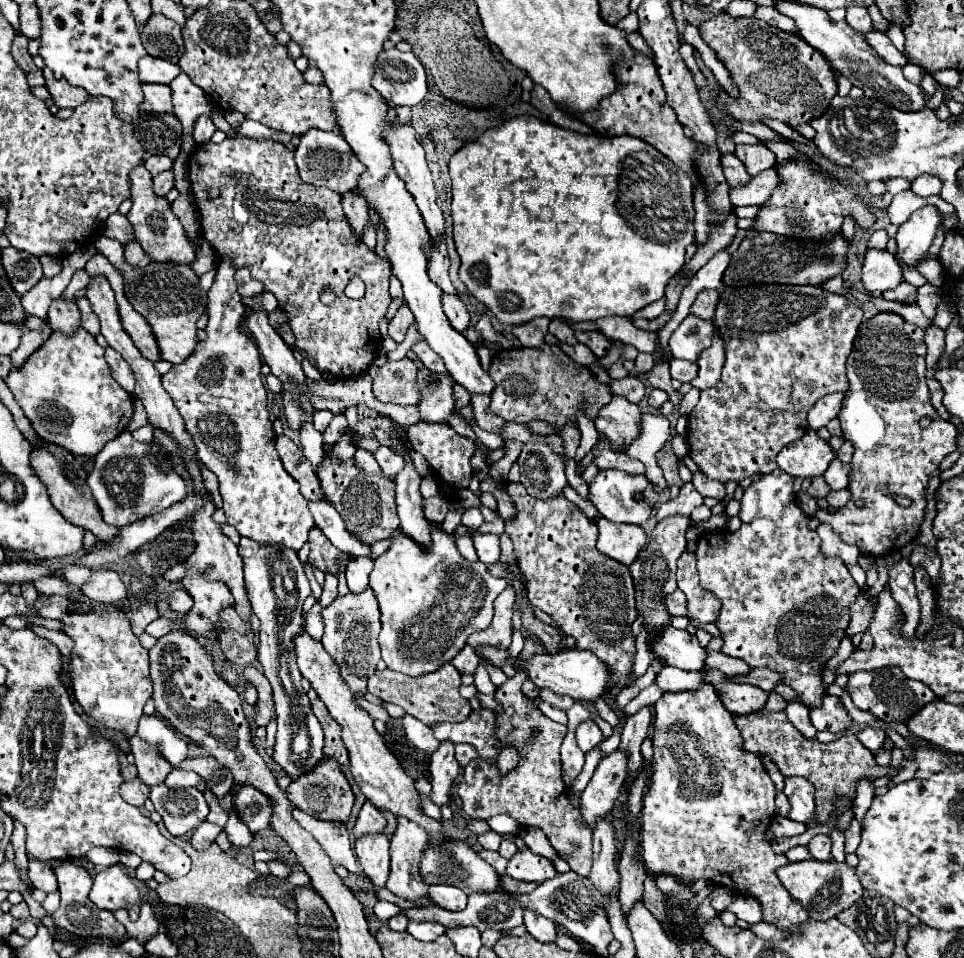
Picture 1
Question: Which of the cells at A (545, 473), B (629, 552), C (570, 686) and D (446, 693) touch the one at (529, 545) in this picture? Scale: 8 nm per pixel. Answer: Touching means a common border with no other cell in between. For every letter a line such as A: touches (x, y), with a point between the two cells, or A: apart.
A: touches (537, 498)
B: touches (606, 554)
C: touches (599, 660)
D: apart

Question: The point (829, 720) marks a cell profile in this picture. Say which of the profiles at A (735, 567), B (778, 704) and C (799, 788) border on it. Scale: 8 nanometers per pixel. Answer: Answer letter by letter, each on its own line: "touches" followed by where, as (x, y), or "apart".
A: touches (819, 703)
B: apart
C: apart

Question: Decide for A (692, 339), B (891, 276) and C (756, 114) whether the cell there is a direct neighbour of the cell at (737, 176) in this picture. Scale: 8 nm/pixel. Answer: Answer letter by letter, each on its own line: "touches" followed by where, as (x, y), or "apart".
A: apart
B: apart
C: apart

